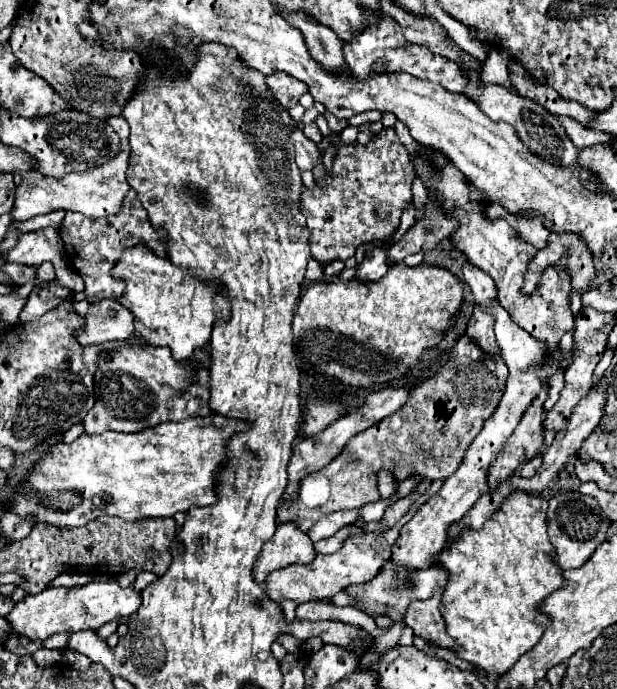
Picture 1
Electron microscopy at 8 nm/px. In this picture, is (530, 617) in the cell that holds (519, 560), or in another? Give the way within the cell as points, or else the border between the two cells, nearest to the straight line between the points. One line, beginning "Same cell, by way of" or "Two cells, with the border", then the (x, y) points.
Same cell, by way of (528, 588)

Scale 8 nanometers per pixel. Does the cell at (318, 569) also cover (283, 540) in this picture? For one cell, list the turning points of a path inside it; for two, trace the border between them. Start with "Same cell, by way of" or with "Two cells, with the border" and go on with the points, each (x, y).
Two cells, with the border (264, 585), (266, 577), (271, 572), (295, 564), (311, 564), (318, 553)

